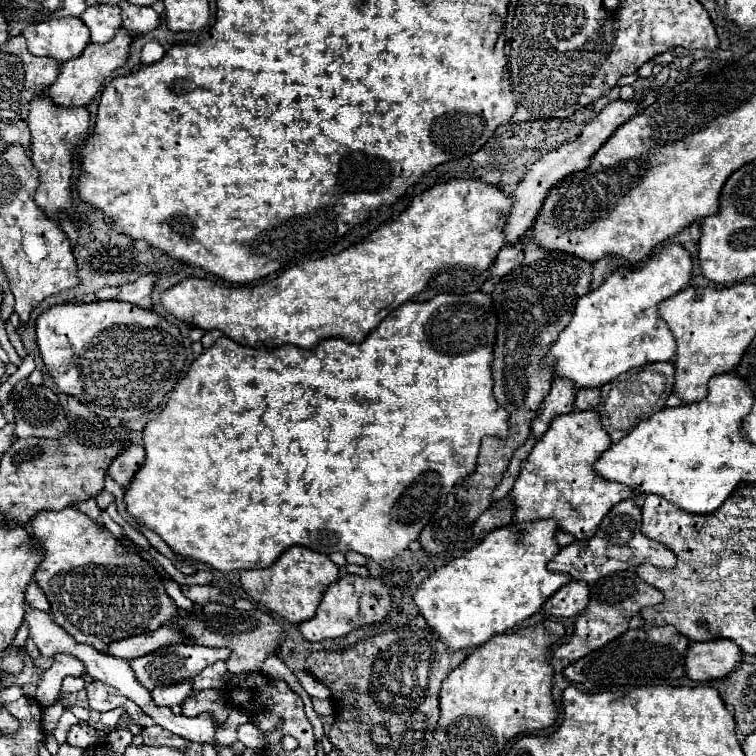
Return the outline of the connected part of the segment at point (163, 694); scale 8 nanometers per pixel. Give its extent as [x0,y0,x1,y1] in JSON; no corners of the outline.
[152,680,194,706]

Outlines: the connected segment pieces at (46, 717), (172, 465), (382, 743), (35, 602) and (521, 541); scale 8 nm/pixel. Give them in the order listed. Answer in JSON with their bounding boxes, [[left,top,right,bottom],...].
[[42,702,64,736],[126,290,508,572],[372,724,390,748],[26,580,50,612],[414,518,572,650]]

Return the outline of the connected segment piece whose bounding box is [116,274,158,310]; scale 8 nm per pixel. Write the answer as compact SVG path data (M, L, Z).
M146 274L140 276L134 284L126 284L120 288L120 294L116 300L120 302L130 302L140 308L152 308L152 288L158 280L158 274Z

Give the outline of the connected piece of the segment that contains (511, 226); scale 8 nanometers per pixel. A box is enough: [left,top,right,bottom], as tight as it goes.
[506,100,642,242]

